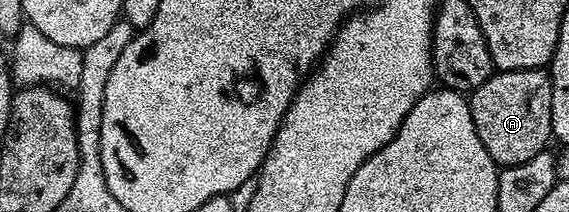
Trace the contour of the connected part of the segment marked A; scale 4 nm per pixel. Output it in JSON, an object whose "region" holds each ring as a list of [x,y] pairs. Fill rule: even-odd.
{"region":[[[545,69],[495,72],[469,95],[468,101],[472,124],[476,124],[484,148],[499,167],[524,164],[524,160],[532,160],[547,149],[546,141],[552,138],[552,84]]]}

